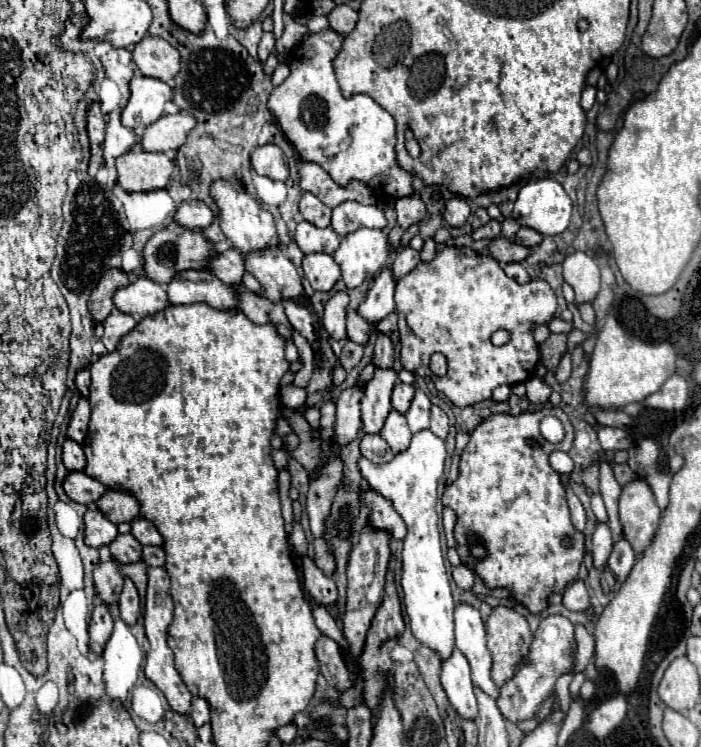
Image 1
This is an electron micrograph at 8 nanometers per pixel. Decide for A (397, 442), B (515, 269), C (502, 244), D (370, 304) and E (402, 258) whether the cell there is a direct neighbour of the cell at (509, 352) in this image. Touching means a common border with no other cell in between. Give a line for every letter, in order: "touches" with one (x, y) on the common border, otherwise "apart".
A: apart
B: touches (513, 278)
C: touches (494, 258)
D: touches (393, 297)
E: touches (409, 272)

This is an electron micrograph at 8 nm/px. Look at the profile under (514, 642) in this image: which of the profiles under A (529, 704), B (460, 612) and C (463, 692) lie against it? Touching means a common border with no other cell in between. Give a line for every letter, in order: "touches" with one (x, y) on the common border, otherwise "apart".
A: touches (520, 663)
B: touches (491, 656)
C: apart

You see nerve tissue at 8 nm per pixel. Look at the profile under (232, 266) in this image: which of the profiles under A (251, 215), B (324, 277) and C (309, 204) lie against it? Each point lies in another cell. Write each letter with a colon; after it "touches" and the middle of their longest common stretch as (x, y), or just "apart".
A: touches (237, 250)
B: apart
C: apart

